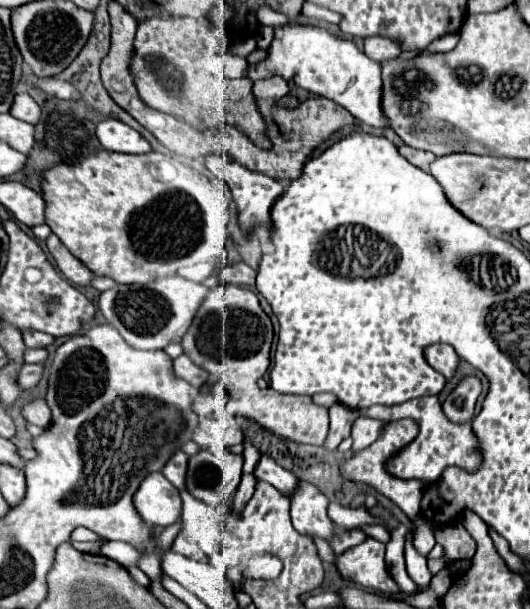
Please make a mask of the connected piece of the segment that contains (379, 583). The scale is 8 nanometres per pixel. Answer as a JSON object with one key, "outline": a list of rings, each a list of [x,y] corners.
{"outline":[[[367,539],[357,547],[347,549],[337,557],[337,569],[345,579],[351,579],[369,589],[397,591],[385,564],[385,545],[377,539]]]}

